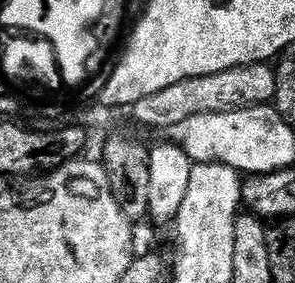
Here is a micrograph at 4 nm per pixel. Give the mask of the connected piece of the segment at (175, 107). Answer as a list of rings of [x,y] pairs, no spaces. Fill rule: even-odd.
[[[271,65],[235,66],[226,72],[194,76],[190,80],[170,84],[170,88],[154,92],[154,96],[142,96],[142,100],[131,106],[130,114],[134,121],[141,122],[144,126],[153,126],[156,130],[168,132],[182,120],[190,120],[190,116],[230,112],[239,110],[242,106],[262,106],[271,103],[275,96],[276,71]]]

